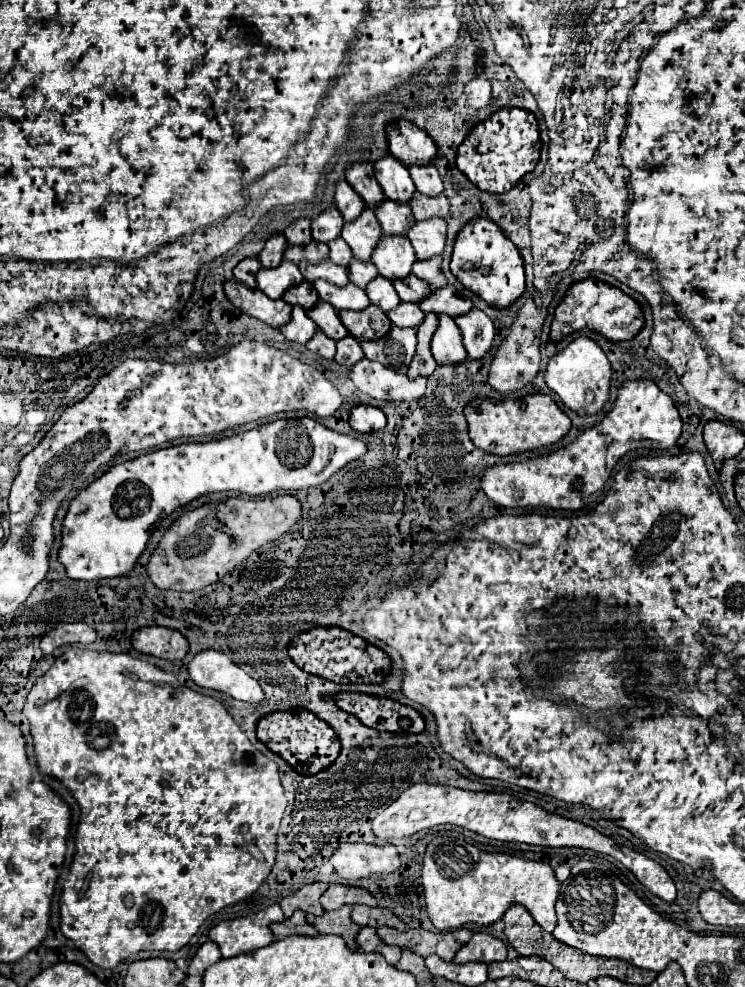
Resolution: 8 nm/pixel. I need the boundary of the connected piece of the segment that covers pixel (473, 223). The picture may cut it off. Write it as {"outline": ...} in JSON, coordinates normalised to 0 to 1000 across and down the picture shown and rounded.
{"outline":[[[658,221],[631,223],[612,239],[607,265],[607,278],[636,298],[660,310],[682,310],[703,296],[703,265],[695,251]]]}

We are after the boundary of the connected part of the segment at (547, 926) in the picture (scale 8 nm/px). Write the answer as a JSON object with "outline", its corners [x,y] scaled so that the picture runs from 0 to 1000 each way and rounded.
{"outline":[[[591,843],[574,853],[566,896],[574,930],[588,942],[612,942],[626,936],[658,938],[668,934],[687,916],[706,918],[728,942],[744,944],[746,940],[744,916],[752,906],[752,896],[733,873],[647,863],[623,851],[607,851],[601,843]]]}

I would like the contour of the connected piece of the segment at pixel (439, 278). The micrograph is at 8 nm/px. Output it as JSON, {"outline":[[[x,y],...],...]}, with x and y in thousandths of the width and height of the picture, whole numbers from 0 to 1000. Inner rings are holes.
{"outline":[[[580,259],[580,263],[558,263],[556,265],[556,278],[566,284],[572,284],[580,292],[599,290],[599,280],[591,272],[593,259]]]}

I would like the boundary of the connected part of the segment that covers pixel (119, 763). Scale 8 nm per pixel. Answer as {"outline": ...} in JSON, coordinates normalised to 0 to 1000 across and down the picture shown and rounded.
{"outline":[[[94,657],[81,667],[75,667],[70,677],[56,687],[51,687],[32,713],[32,725],[40,734],[51,780],[81,790],[107,815],[102,865],[81,908],[81,942],[91,952],[99,954],[105,963],[121,971],[123,977],[134,981],[156,981],[164,973],[185,967],[188,963],[236,965],[255,954],[255,950],[282,926],[336,910],[360,890],[370,869],[373,837],[384,821],[384,806],[376,794],[373,776],[336,754],[330,744],[290,707],[244,697],[234,683],[172,663]]]}

